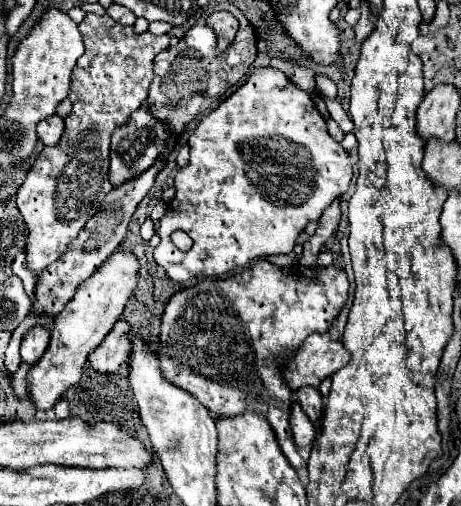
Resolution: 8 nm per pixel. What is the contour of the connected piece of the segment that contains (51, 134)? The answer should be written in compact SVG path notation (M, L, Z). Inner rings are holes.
M56 114L48 116L46 120L42 120L36 128L38 132L38 138L46 144L46 146L54 146L58 144L58 140L62 138L62 132L64 132L64 120Z

